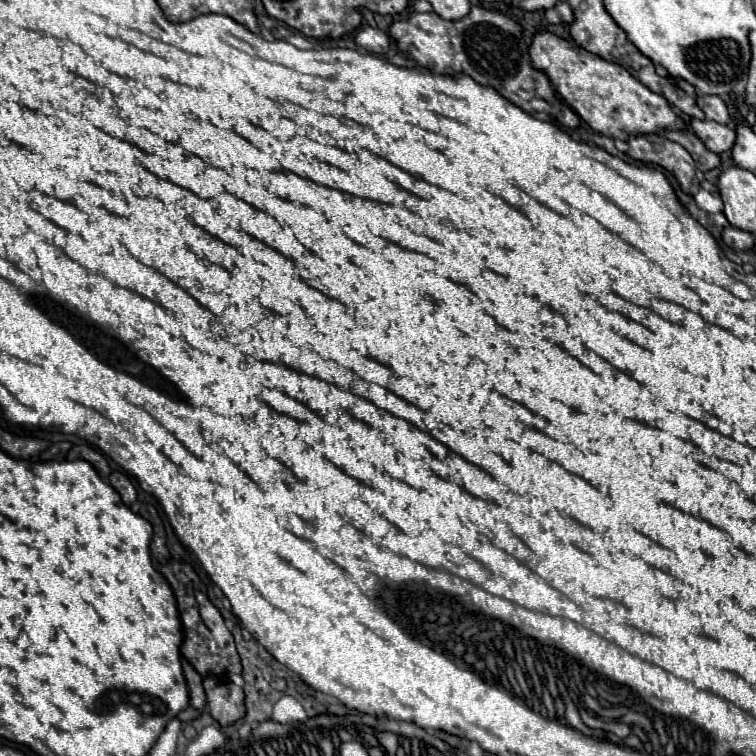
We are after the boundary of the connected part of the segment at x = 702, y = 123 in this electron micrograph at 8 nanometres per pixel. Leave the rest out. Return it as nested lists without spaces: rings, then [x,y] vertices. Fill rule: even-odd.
[[[691,120],[691,128],[715,154],[723,154],[735,144],[735,128],[729,124],[719,124],[713,120]]]

